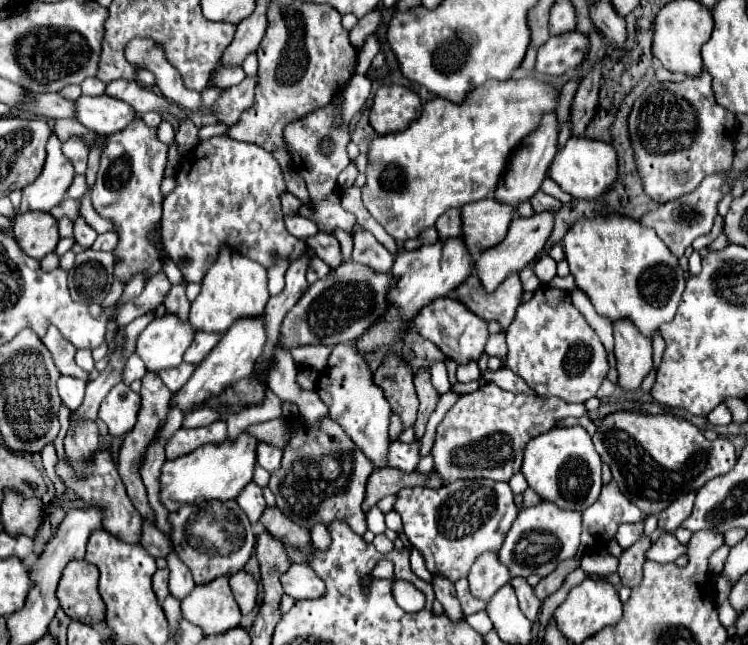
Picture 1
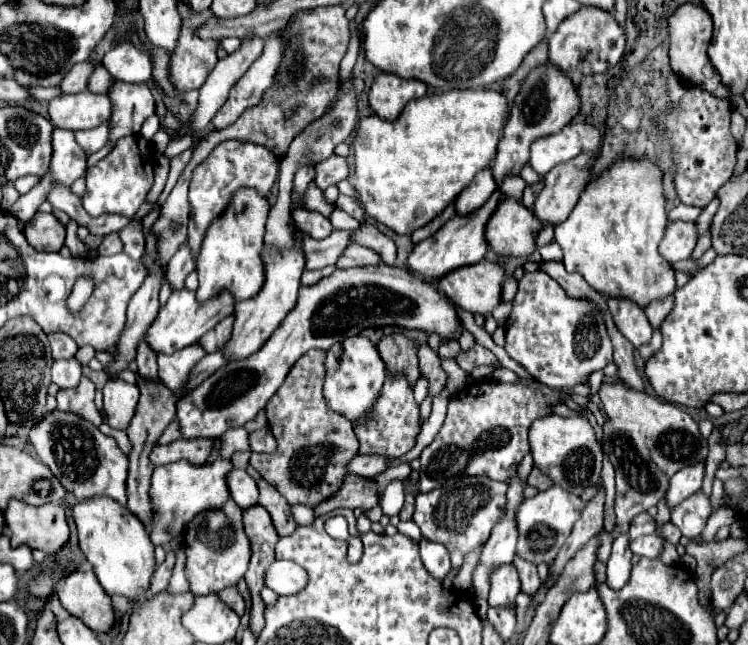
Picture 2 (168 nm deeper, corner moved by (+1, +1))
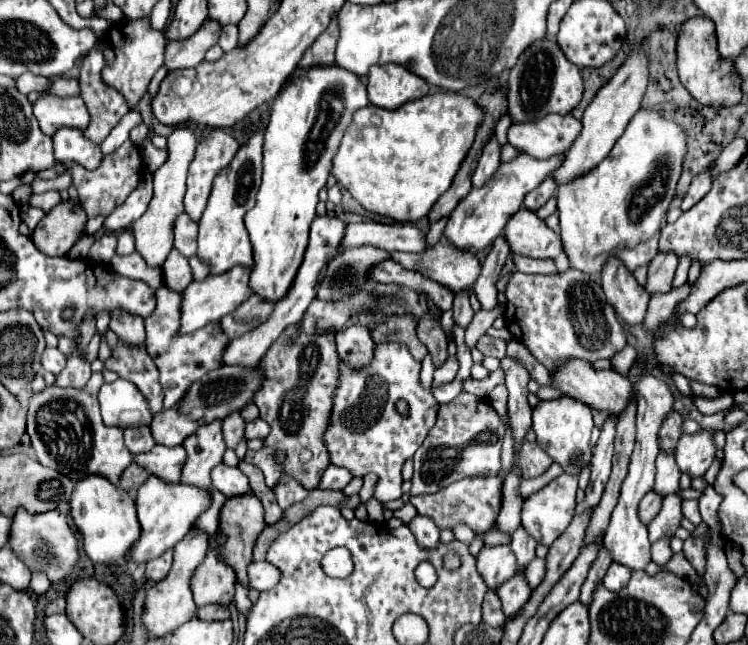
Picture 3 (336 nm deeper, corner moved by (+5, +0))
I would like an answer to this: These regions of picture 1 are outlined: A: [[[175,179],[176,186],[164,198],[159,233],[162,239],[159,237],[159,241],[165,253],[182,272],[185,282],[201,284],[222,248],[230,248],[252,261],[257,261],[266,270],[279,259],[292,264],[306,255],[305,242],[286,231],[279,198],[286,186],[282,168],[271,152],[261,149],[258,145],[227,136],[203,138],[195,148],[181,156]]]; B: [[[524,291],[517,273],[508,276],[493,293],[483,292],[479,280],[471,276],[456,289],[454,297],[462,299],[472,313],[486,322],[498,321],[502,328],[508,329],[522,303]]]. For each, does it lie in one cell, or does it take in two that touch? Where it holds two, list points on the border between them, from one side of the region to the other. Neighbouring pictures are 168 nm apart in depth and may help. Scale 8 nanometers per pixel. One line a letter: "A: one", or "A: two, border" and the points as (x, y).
A: one
B: one

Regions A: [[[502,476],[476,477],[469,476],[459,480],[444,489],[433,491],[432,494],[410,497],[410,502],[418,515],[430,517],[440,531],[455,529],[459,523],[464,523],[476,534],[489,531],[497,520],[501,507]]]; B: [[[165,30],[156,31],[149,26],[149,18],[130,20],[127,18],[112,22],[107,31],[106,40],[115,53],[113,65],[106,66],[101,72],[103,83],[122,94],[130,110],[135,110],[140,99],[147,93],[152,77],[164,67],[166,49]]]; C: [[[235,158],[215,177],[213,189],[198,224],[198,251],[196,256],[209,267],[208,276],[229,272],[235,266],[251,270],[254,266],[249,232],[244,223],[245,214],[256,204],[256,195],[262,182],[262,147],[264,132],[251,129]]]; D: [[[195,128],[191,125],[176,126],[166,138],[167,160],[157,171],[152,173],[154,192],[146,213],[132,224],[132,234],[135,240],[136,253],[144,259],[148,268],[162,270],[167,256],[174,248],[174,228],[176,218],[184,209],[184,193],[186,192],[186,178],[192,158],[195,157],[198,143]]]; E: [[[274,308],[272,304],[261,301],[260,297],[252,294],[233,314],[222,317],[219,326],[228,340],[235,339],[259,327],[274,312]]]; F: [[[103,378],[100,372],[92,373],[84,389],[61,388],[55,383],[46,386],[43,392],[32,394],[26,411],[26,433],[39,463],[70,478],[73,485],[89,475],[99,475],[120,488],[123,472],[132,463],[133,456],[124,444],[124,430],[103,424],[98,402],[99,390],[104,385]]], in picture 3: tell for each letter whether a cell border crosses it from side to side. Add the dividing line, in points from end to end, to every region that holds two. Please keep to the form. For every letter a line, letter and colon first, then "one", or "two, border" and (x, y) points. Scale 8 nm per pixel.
A: one
B: one
C: one
D: one
E: one
F: one

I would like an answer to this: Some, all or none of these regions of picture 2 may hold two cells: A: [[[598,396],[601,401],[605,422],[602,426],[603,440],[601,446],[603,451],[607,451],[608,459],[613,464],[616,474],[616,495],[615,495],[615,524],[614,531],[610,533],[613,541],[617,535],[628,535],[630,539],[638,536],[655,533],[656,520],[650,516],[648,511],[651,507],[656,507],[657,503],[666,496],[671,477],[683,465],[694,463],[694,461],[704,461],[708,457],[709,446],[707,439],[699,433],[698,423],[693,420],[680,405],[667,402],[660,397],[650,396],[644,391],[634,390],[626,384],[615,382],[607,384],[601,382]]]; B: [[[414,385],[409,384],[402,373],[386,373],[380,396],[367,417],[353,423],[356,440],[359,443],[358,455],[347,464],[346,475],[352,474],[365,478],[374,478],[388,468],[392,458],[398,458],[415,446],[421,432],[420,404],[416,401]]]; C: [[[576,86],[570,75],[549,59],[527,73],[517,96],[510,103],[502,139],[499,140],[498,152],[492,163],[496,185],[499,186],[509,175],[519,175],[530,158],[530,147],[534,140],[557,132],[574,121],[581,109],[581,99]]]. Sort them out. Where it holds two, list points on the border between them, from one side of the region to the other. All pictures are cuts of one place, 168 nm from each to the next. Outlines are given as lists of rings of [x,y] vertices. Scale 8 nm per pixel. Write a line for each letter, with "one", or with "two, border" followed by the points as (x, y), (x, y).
A: two, border (647, 511), (638, 512), (633, 517), (629, 524), (628, 534)
B: two, border (358, 455), (375, 454), (389, 459)
C: one

